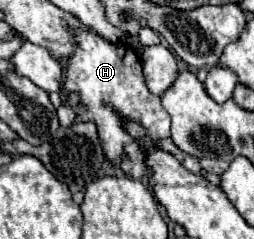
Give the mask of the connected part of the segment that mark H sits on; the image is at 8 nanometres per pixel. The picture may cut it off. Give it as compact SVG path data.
M80 28L74 34L74 40L78 42L78 50L72 54L68 66L66 66L66 90L68 92L80 92L80 102L94 114L94 122L98 126L98 136L102 140L102 148L106 158L118 166L122 158L122 146L126 142L132 142L132 136L128 136L120 126L120 116L140 122L148 128L148 134L154 140L162 140L170 136L170 116L160 106L160 96L154 96L148 92L144 84L142 74L142 62L140 56L126 44L110 44L104 38L100 38L96 32L86 32Z

